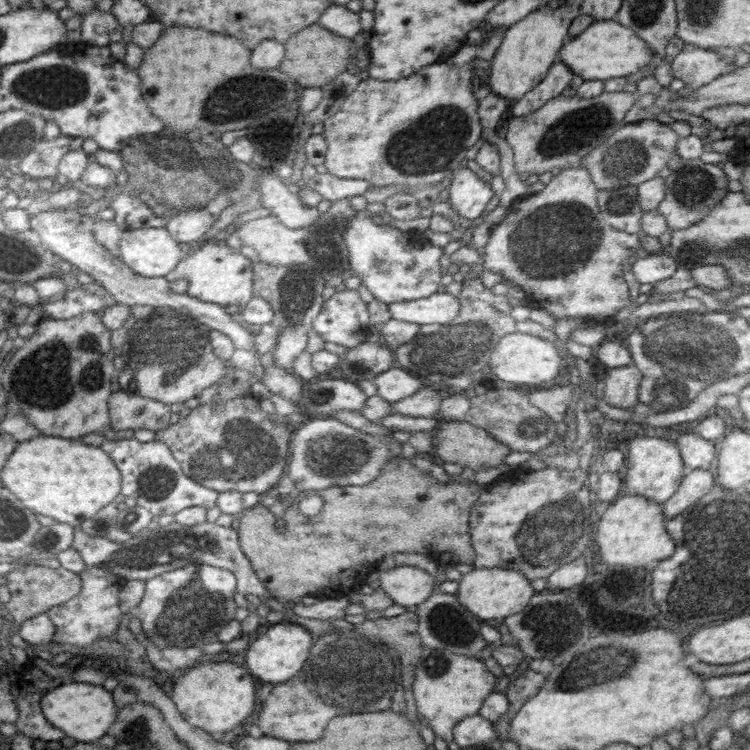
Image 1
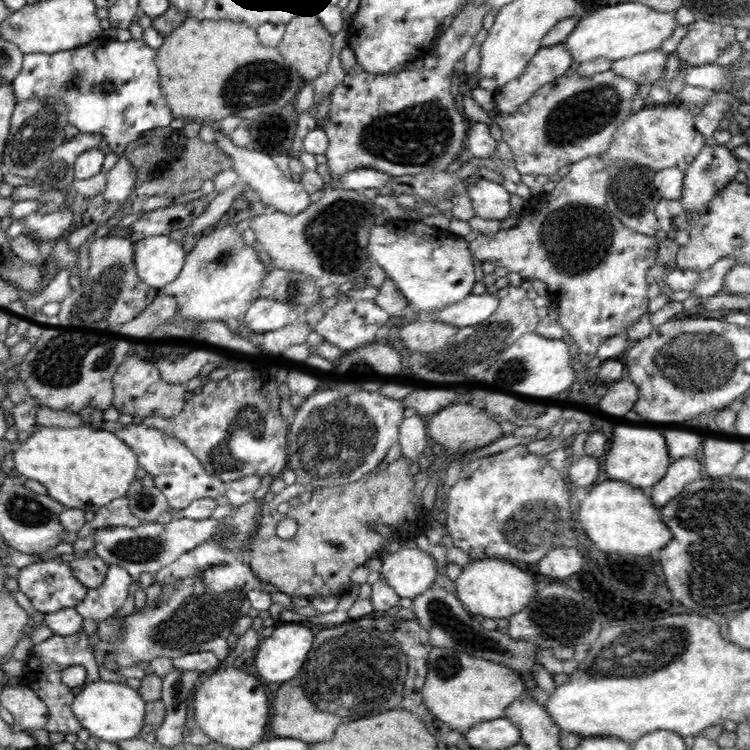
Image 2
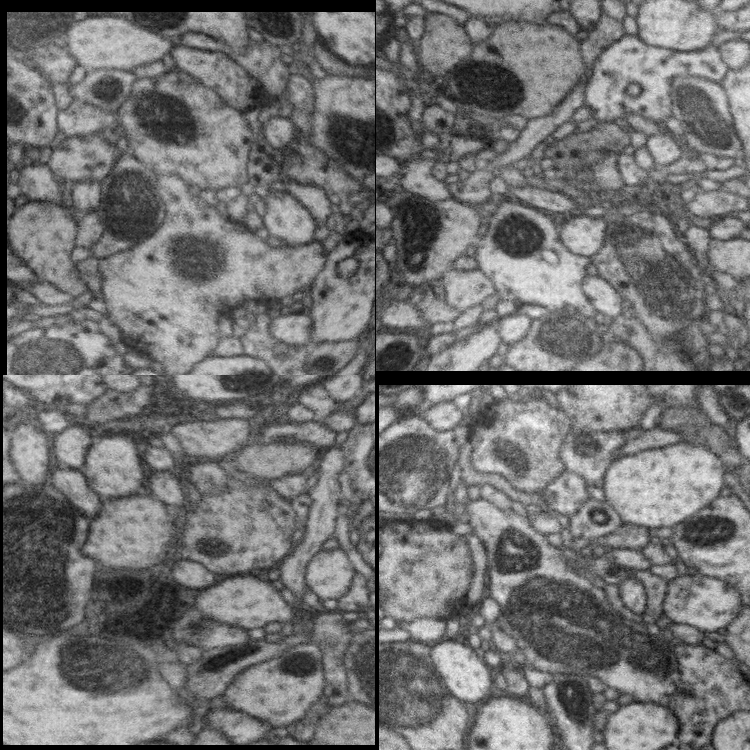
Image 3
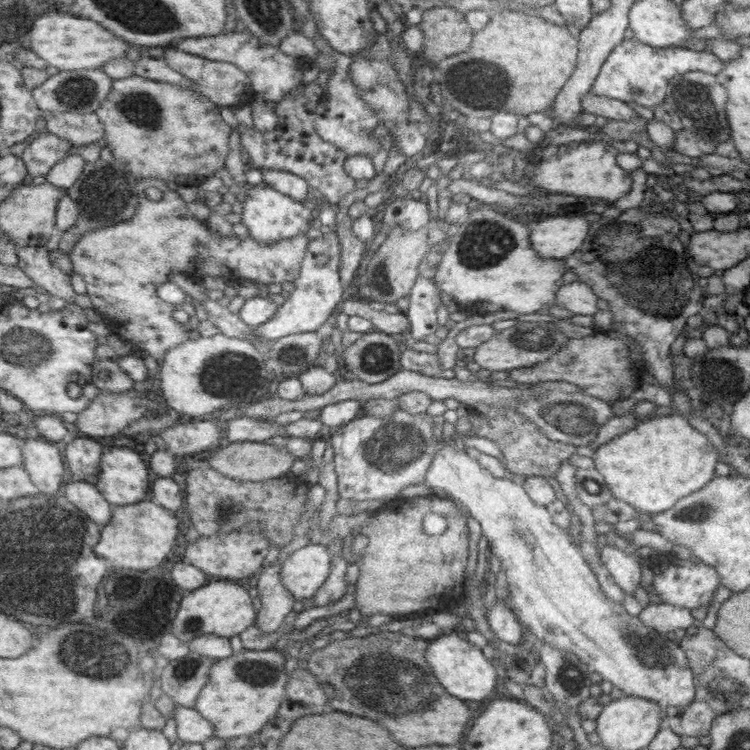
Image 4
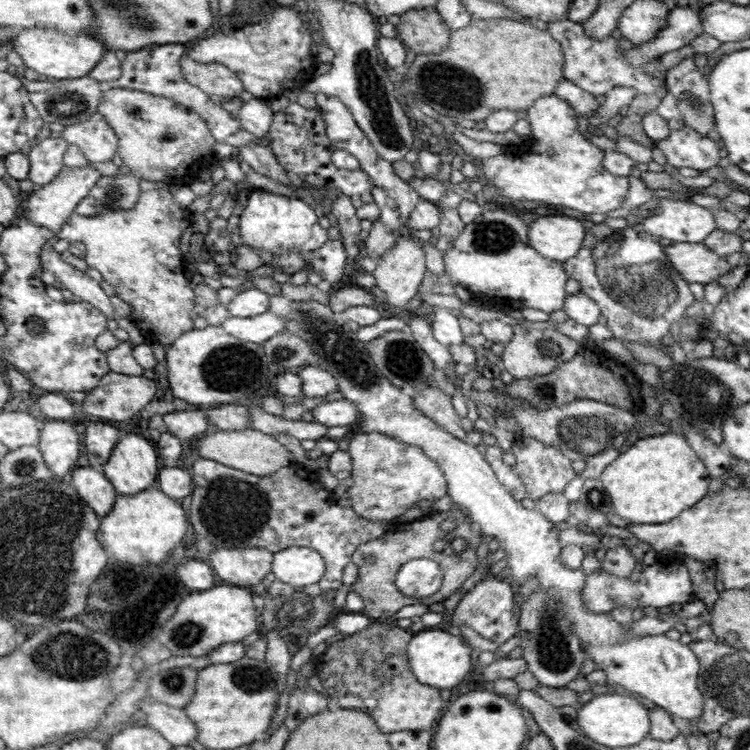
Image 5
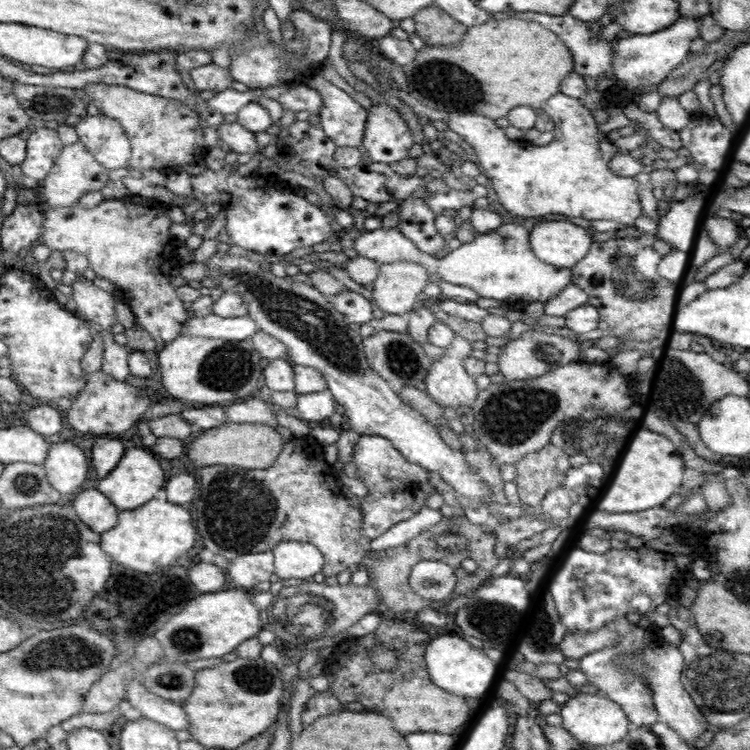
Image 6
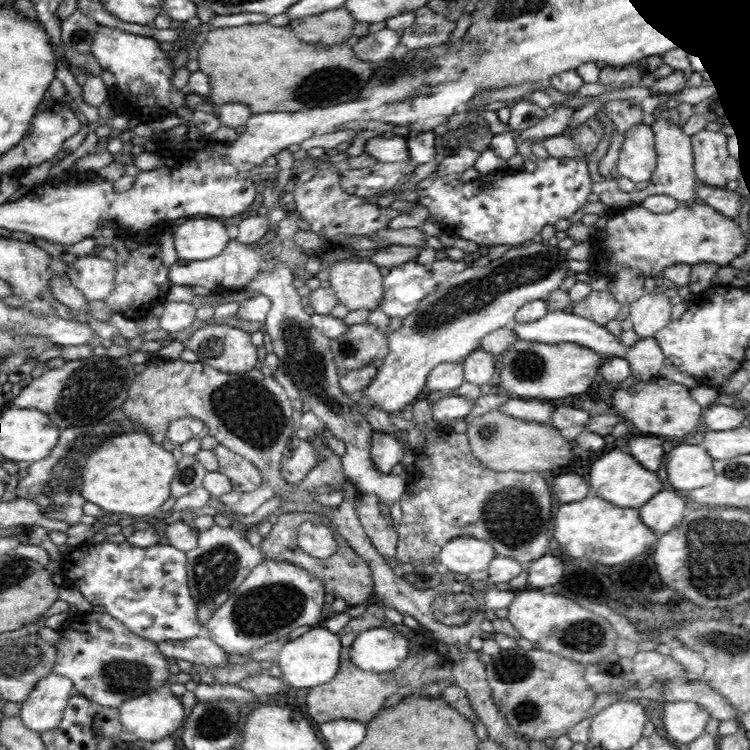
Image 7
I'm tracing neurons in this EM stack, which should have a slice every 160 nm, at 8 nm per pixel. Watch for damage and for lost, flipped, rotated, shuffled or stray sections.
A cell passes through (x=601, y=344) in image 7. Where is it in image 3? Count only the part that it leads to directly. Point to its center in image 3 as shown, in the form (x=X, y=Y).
(x=342, y=309)

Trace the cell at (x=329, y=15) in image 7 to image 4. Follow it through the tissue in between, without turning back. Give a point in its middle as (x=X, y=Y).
(x=447, y=32)

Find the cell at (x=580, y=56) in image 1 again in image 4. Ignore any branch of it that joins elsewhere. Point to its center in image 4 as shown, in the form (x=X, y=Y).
(x=66, y=43)

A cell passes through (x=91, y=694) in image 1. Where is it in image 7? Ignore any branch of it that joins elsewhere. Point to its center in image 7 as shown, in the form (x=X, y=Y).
(x=149, y=717)

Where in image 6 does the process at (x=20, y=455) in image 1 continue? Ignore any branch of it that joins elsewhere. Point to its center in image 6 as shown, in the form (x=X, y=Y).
(x=629, y=470)

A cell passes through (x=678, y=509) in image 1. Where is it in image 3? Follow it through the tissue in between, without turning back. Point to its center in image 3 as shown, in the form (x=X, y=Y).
(x=75, y=485)

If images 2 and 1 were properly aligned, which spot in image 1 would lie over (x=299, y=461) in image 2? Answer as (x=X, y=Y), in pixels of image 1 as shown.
(x=294, y=468)

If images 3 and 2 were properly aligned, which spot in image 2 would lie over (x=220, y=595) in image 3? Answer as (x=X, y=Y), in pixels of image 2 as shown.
(x=534, y=585)

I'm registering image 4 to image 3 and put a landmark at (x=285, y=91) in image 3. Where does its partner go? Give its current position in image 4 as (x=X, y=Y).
(x=282, y=91)

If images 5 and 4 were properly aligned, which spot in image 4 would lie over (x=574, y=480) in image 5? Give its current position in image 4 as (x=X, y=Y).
(x=557, y=459)

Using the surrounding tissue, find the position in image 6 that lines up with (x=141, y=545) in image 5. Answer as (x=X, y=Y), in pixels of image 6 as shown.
(x=147, y=552)

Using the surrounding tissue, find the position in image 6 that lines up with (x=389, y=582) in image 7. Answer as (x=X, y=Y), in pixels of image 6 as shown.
(x=368, y=587)

